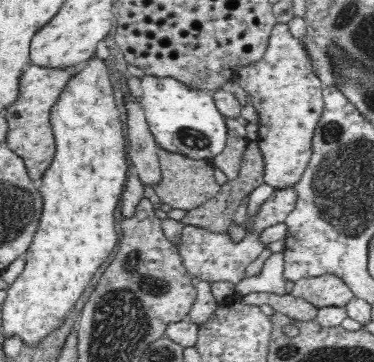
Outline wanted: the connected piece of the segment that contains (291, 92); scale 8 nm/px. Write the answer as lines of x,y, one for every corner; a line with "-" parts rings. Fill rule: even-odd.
277,23
269,40
269,47
264,58
254,66
238,72
236,81
251,99
258,115
257,144
264,154
266,163
264,179
275,191
294,188
302,180
312,157
312,139
320,117
325,109
323,101
324,85
315,71
309,49
301,39
292,36
288,23

